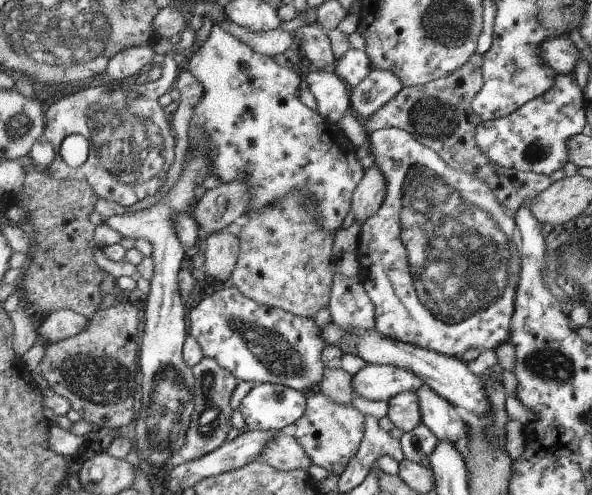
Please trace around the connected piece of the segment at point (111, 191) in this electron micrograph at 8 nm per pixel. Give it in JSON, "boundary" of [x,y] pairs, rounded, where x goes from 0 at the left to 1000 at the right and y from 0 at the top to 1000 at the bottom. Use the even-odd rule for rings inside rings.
{"boundary":[[[316,53],[314,61],[304,69],[304,83],[296,89],[297,99],[279,111],[275,129],[270,131],[274,152],[265,164],[233,168],[233,158],[228,156],[216,160],[216,168],[199,166],[184,160],[181,143],[176,141],[172,147],[159,152],[166,176],[135,180],[128,188],[108,192],[98,204],[90,206],[79,224],[79,261],[74,263],[74,277],[93,297],[96,313],[79,341],[81,358],[98,364],[145,364],[166,398],[182,406],[196,406],[196,410],[213,418],[226,414],[243,398],[264,394],[280,362],[287,333],[294,329],[294,297],[297,297],[297,281],[291,277],[287,246],[284,246],[284,236],[277,232],[274,214],[267,212],[267,196],[287,184],[291,168],[301,156],[301,129],[297,129],[294,113],[331,91],[328,63],[321,53]],[[118,271],[139,271],[150,285],[152,313],[128,341],[120,339],[98,309],[105,283]]]}

